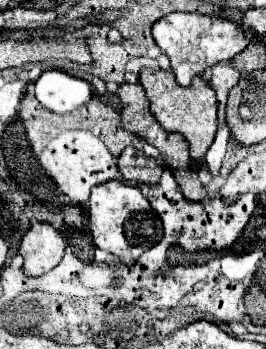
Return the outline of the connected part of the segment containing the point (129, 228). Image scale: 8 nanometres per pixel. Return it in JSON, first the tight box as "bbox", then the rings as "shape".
{"bbox":[88,180,164,266],"shape":[[[108,180],[104,184],[98,184],[96,188],[92,188],[88,212],[90,212],[90,230],[94,244],[100,250],[108,250],[114,256],[118,256],[118,260],[126,266],[134,264],[142,252],[156,246],[164,236],[160,216],[156,214],[156,210],[152,210],[150,202],[142,196],[138,186],[128,186],[118,180]]]}

